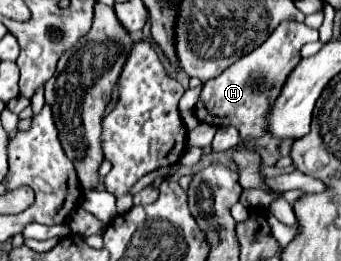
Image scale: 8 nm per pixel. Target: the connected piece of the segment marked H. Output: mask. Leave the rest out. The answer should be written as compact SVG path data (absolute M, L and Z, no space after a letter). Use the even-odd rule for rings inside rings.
M284 21L276 31L252 53L244 59L238 59L232 67L228 67L222 75L210 79L202 87L200 101L194 107L194 113L200 123L208 123L214 127L234 125L240 131L240 139L258 139L266 131L266 111L272 105L272 99L280 93L288 73L300 61L300 47L304 43L318 41L318 31L308 27L306 23Z

